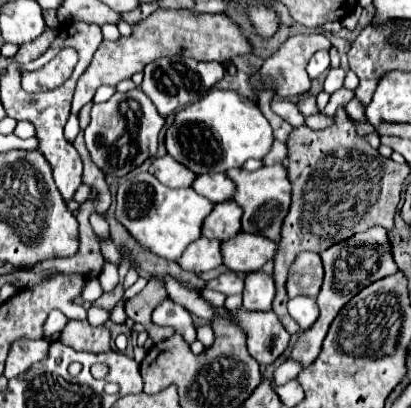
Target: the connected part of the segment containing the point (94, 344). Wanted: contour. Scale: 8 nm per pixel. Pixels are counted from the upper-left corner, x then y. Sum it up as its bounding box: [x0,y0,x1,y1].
[61,321,111,353]

